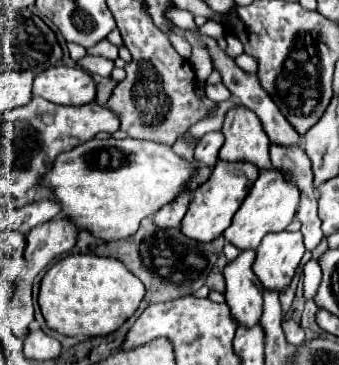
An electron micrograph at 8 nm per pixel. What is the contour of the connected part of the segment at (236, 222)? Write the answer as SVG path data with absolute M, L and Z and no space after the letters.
M273 168L261 170L259 180L253 184L249 196L243 200L241 208L235 212L231 226L223 232L223 236L227 242L237 246L239 250L249 250L249 248L255 250L265 234L281 232L293 222L297 206L299 206L299 188L291 180L291 176L287 172L273 170Z

